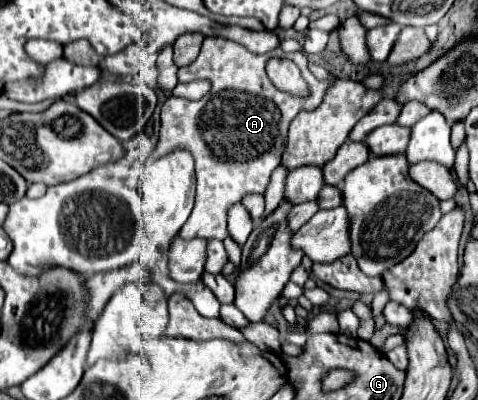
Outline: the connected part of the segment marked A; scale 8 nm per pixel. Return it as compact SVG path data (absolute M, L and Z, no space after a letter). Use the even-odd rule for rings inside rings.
M206 37L200 49L200 55L194 63L178 69L180 81L194 79L210 79L212 89L200 101L174 99L168 97L162 105L162 125L160 139L150 159L168 155L176 147L188 147L196 161L196 205L192 215L178 231L182 239L224 239L228 237L226 229L226 211L230 205L238 203L246 193L264 193L272 171L280 165L280 157L286 147L286 135L290 121L302 109L316 109L326 91L334 85L336 75L330 73L328 79L316 79L306 67L304 53L284 53L280 47L256 55L246 51L246 47L222 39L222 37ZM270 57L286 57L292 59L304 79L310 83L312 95L302 101L292 97L290 93L278 91L266 75L266 61Z

